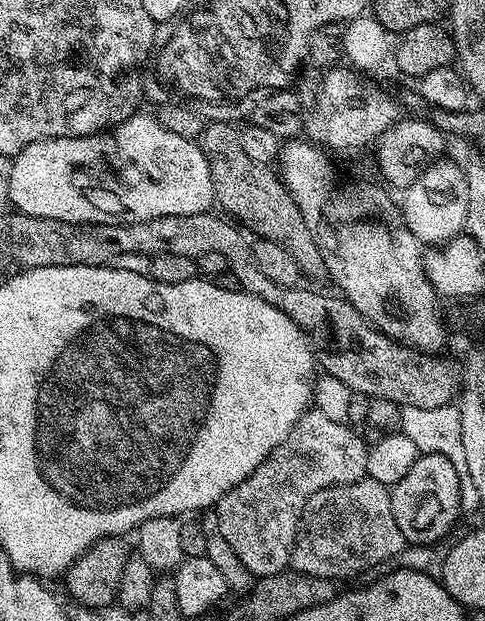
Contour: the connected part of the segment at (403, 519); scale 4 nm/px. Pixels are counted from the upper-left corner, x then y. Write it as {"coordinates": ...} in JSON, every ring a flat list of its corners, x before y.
{"coordinates":[[419,454,412,469,408,469,404,481,397,483,390,492,392,513,407,544,434,545,437,539,444,538,453,529,458,513,463,510,461,501,463,480,460,470,448,457]]}

